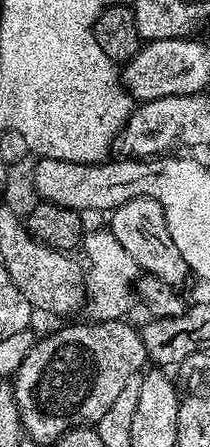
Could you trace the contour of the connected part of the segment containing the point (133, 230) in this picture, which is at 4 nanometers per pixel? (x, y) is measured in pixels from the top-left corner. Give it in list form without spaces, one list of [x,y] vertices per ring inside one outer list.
[[[147,196],[136,198],[132,202],[124,202],[124,206],[115,208],[109,213],[108,230],[132,254],[132,258],[138,263],[139,269],[143,273],[164,278],[164,282],[175,286],[182,286],[188,277],[186,262],[180,250],[176,248],[164,220],[164,210],[160,202],[156,202]]]

